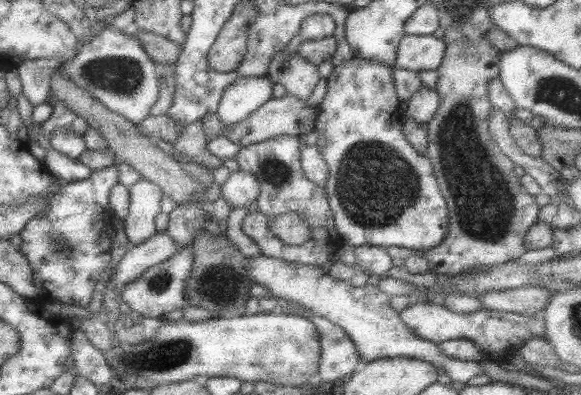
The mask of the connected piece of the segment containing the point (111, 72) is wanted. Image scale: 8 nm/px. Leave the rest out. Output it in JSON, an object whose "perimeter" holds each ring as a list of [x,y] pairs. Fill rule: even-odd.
{"perimeter":[[[107,24],[99,34],[75,49],[75,55],[56,68],[61,76],[83,88],[104,108],[119,114],[132,123],[141,122],[159,95],[158,67],[141,49],[139,42],[125,31],[117,31]]]}

